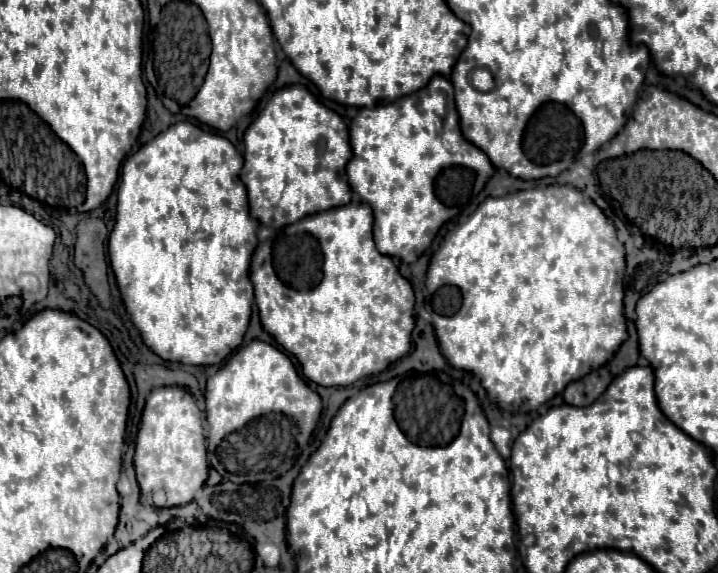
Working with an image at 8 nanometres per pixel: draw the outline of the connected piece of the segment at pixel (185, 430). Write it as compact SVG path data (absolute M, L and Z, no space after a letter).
M161 386L153 388L147 396L147 404L141 418L141 428L135 442L135 472L137 482L141 486L141 494L145 500L153 506L181 506L193 500L193 494L199 490L199 486L207 480L209 466L207 466L207 446L205 446L205 434L203 434L203 418L199 416L197 402L193 394L187 388L181 386Z

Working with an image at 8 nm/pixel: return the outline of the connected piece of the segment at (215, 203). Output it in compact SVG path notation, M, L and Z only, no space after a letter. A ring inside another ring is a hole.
M177 122L169 126L165 132L161 132L143 148L139 148L133 156L129 156L123 164L121 184L119 184L119 202L117 202L117 220L109 236L109 258L111 258L115 278L117 278L117 286L123 294L123 302L127 306L127 312L133 318L133 324L139 328L145 344L163 360L195 364L195 366L221 364L243 342L243 334L249 326L251 306L253 306L253 284L249 280L249 264L257 246L259 220L249 214L247 190L239 178L241 164L243 164L243 156L235 150L235 146L225 136L207 132L201 126L191 124L191 122Z

